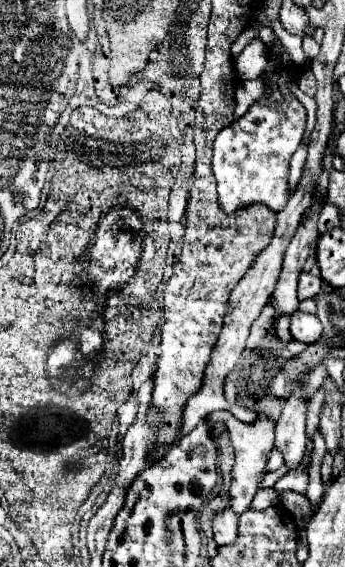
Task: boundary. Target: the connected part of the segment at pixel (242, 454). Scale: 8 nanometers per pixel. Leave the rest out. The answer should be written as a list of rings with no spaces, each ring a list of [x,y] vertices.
[[[215,412],[215,414],[209,414],[207,416],[207,422],[209,424],[215,424],[215,422],[225,422],[229,434],[231,434],[231,442],[233,442],[233,448],[235,448],[235,466],[233,466],[233,480],[231,480],[231,490],[229,490],[229,496],[231,496],[231,510],[239,516],[243,514],[245,510],[249,510],[251,506],[251,500],[257,492],[257,484],[261,482],[261,478],[265,476],[265,464],[269,460],[269,454],[273,450],[273,430],[275,430],[275,420],[267,418],[265,414],[259,414],[255,418],[255,422],[251,424],[243,424],[239,422],[231,412]]]

